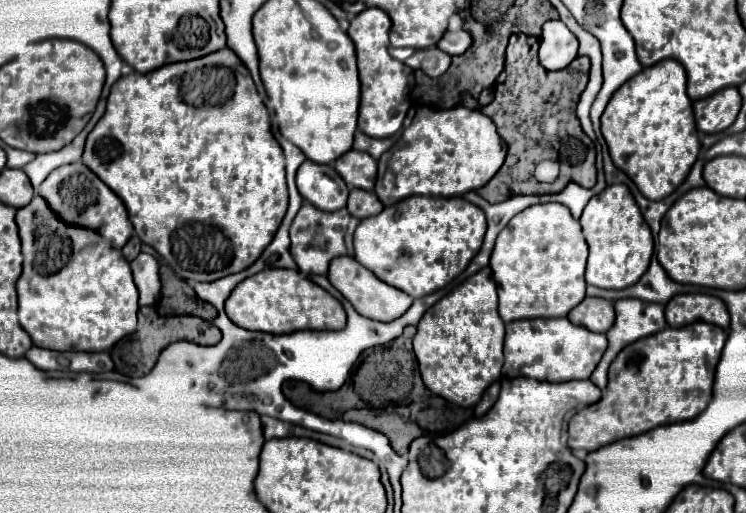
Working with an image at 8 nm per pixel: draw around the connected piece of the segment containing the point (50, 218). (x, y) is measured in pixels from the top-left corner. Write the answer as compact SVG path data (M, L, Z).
M34 196L32 202L16 214L20 240L22 240L22 274L16 282L18 290L18 320L30 334L36 346L48 350L84 350L100 352L112 348L120 338L136 330L138 312L138 290L132 280L130 264L122 252L108 240L102 240L92 228L66 224L42 196Z

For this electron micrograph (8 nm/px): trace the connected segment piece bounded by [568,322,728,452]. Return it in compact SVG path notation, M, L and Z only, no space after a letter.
M694 322L682 328L664 328L652 336L640 338L620 350L620 354L614 358L608 370L608 386L602 392L602 398L576 412L576 416L568 422L568 446L572 450L584 448L588 452L598 450L606 444L612 444L616 440L636 436L642 432L648 432L662 424L674 424L696 418L708 404L712 394L712 382L714 382L714 370L720 360L720 352L726 342L726 332L720 326L706 324L706 322Z

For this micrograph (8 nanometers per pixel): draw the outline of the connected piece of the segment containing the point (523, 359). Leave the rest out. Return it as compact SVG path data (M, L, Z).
M534 318L508 322L504 338L502 376L526 376L546 382L586 380L600 362L606 346L608 340L604 334L596 334L582 326L576 326L568 318Z

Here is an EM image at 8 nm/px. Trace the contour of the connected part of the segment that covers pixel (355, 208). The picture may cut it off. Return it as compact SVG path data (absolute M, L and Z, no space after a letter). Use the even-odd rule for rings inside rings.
M352 188L346 208L352 216L362 220L362 218L368 218L368 216L376 216L384 206L374 192L366 192L362 188Z

